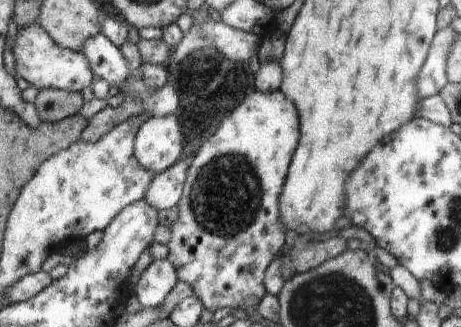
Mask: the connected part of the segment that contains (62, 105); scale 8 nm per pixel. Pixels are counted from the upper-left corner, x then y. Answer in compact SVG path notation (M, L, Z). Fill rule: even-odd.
M40 88L33 104L42 122L58 122L79 114L85 100L80 92Z

